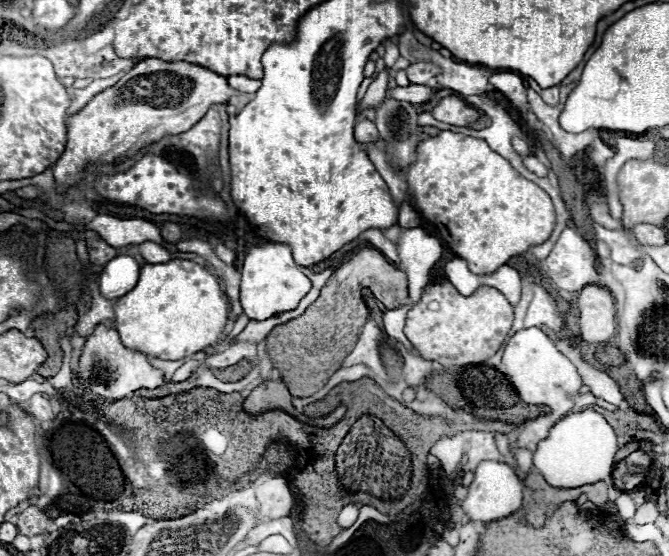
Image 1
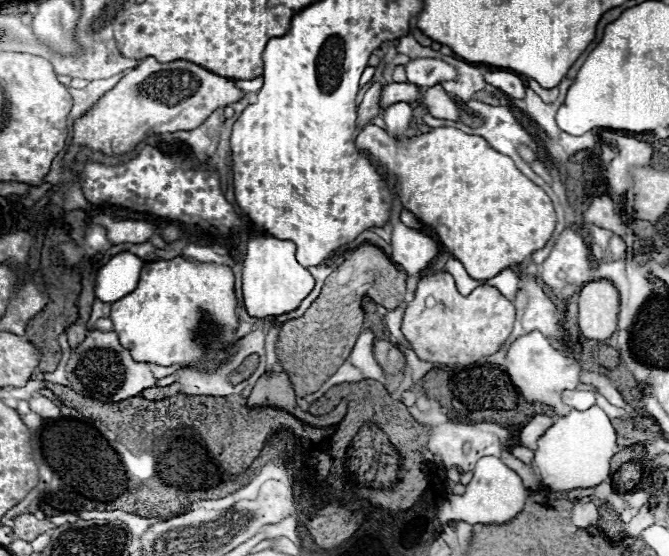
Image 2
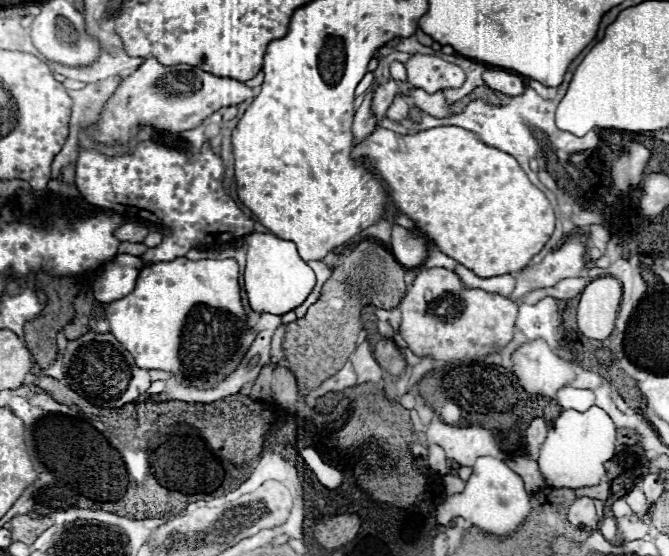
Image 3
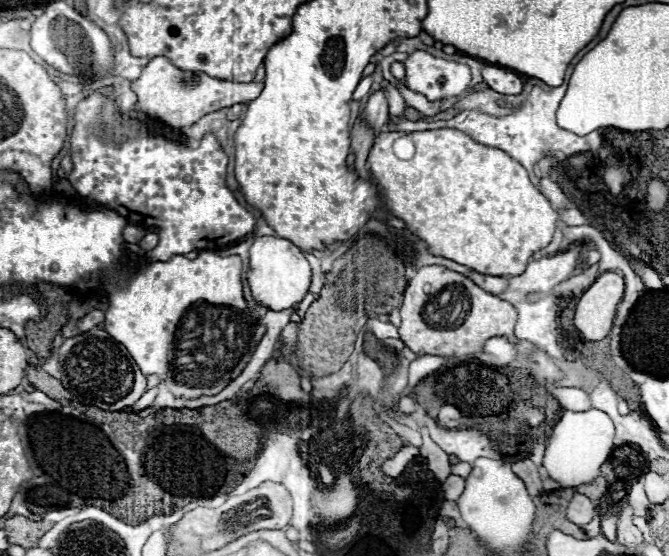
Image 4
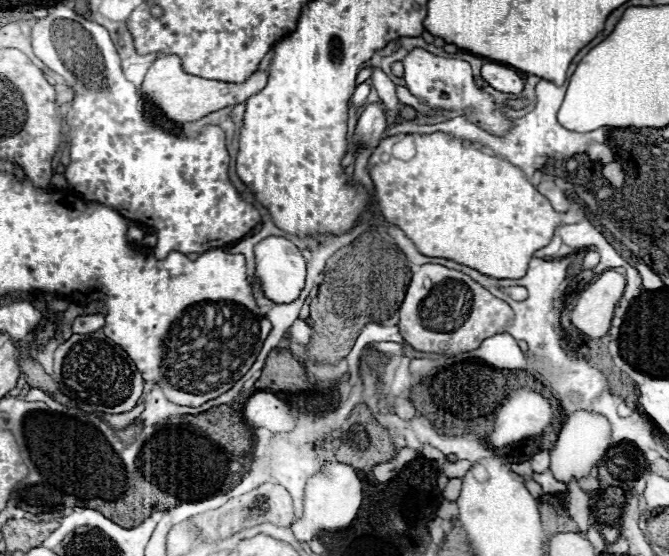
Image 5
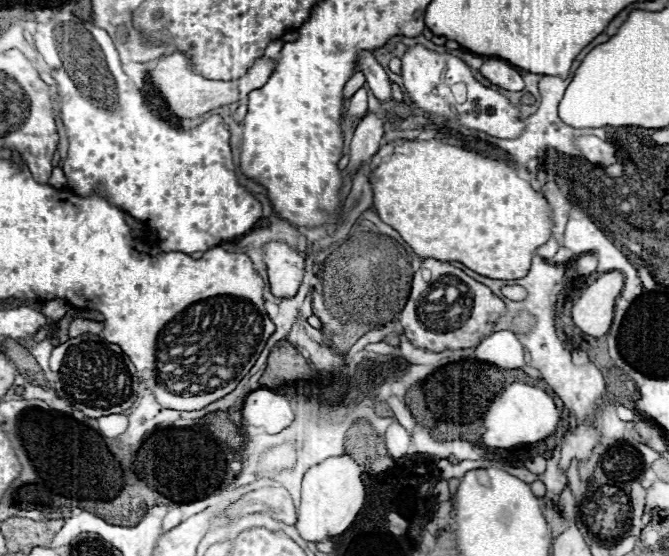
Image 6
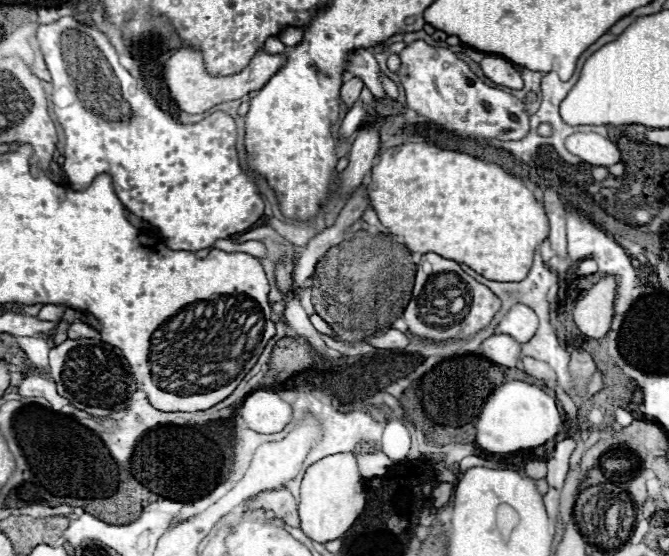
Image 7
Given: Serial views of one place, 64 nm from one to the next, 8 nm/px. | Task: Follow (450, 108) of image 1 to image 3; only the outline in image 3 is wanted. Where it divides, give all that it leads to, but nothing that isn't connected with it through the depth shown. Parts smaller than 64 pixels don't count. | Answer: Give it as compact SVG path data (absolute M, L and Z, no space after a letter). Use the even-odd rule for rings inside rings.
M410 88L410 92L406 96L408 96L408 102L410 104L414 104L416 108L420 108L422 112L426 112L430 116L436 116L436 118L450 116L450 108L446 106L446 100L444 100L444 94L442 92L436 92L436 94L430 96L424 90Z

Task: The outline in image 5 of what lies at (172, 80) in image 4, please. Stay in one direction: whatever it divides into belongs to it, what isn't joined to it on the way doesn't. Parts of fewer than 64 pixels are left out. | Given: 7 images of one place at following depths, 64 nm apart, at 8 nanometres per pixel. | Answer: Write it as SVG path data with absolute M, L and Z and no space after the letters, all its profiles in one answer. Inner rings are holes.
M174 54L168 56L160 56L150 70L146 72L144 84L140 88L142 96L150 102L154 102L168 118L172 118L174 122L182 124L182 122L194 122L200 120L202 116L226 108L226 106L236 106L246 102L252 94L260 92L266 86L268 80L268 70L256 70L246 82L234 84L234 82L216 82L216 80L206 80L200 76L192 76L188 72L184 72L182 68L182 60Z

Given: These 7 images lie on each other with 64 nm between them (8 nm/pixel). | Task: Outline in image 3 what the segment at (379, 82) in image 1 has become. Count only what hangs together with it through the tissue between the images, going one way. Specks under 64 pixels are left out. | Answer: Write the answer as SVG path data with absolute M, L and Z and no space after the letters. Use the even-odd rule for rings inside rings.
M372 90L366 94L362 106L356 110L356 116L354 116L352 134L354 134L356 144L366 140L366 136L370 136L370 132L374 132L374 128L376 128L376 118L370 112L370 100L372 100Z

